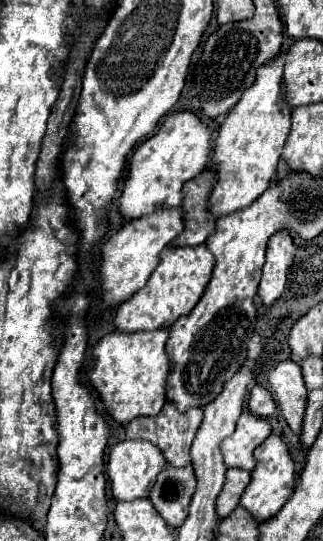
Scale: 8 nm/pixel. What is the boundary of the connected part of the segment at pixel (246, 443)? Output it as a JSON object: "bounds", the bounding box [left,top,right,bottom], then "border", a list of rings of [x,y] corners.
{"bounds":[220,413,272,471],"border":[[[242,413],[236,423],[236,431],[220,445],[226,465],[252,471],[256,467],[254,449],[270,435],[270,431],[272,429],[266,419]]]}

